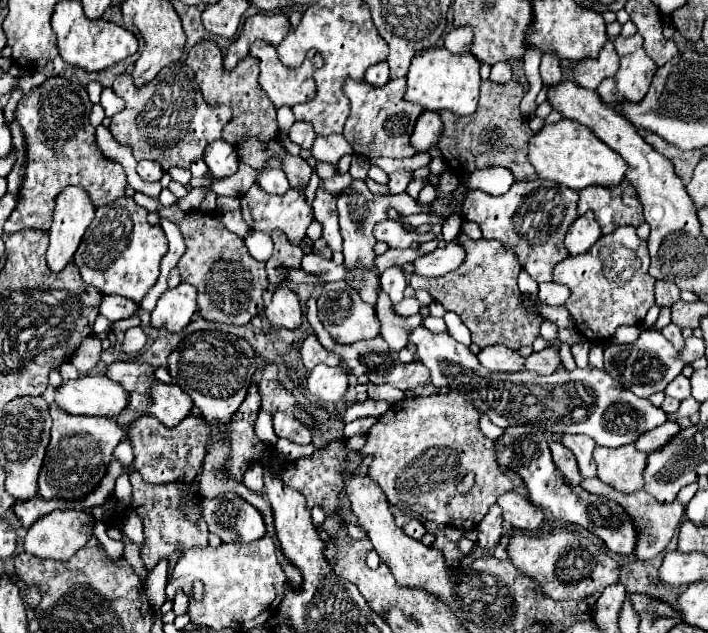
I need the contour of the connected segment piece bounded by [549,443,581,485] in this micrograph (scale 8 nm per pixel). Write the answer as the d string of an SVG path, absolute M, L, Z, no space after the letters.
M551 443L551 453L553 453L553 461L557 465L557 469L561 471L563 479L569 483L569 485L579 485L581 483L581 473L579 473L579 467L577 467L577 461L573 457L573 453L563 447L561 443Z

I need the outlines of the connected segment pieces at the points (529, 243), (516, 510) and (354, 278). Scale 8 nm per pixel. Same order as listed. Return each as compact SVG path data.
M523 179L515 181L505 195L489 195L473 189L467 193L461 209L465 221L475 221L485 239L499 239L505 247L513 249L521 259L523 269L531 273L537 283L551 281L553 267L563 261L569 253L563 245L563 237L569 225L577 219L579 195L563 185L545 179Z
M505 493L497 499L499 507L503 509L503 521L515 529L537 531L543 525L543 511L539 507L529 505L527 497Z
M355 179L353 185L349 189L345 189L339 197L337 197L337 209L339 209L339 225L341 225L341 235L343 235L343 255L345 255L345 269L347 269L347 275L345 275L345 281L359 293L359 297L369 303L369 305L375 305L377 299L379 299L379 293L381 293L381 285L379 285L379 275L373 267L373 261L375 261L375 237L373 237L373 225L387 219L385 217L385 211L389 208L394 208L399 214L409 216L411 214L418 213L430 213L432 210L432 202L426 205L420 205L418 200L413 199L406 192L389 195L379 196L373 195L369 191L369 187L365 185L365 181L359 181Z

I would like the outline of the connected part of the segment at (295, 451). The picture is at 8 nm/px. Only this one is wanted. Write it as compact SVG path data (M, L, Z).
M279 439L277 441L277 449L289 459L289 461L295 461L295 459L301 459L301 457L311 457L315 447L313 443L309 445L297 445L297 443L291 443L287 439Z

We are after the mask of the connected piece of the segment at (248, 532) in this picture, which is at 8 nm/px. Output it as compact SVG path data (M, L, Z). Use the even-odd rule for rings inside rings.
M237 495L203 499L203 517L209 531L219 535L221 541L251 543L265 535L263 515Z

